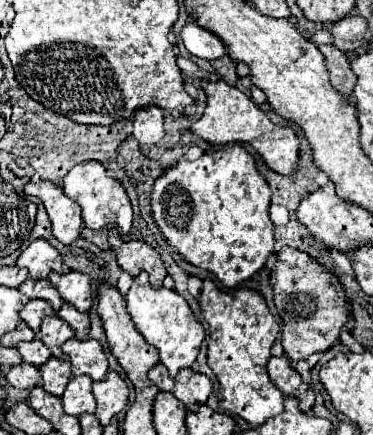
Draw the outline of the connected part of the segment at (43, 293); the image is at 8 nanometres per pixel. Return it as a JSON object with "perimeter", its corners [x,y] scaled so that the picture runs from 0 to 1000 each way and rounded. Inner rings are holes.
{"perimeter":[[[75,637],[54,660],[48,660],[75,687],[123,687],[145,715],[166,706],[166,683],[155,683],[155,669],[123,646],[123,641],[86,641]]]}

